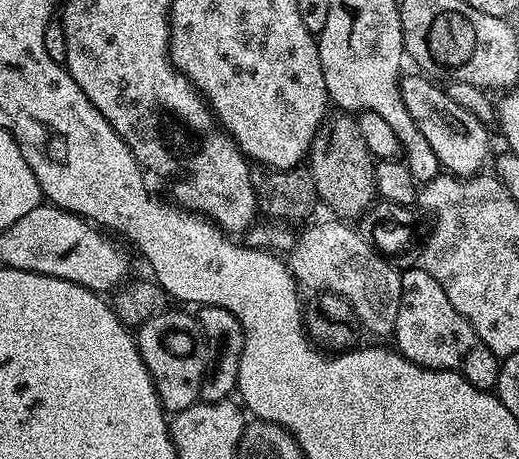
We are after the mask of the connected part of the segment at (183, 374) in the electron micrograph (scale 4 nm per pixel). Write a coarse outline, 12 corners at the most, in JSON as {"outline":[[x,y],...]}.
{"outline":[[166,309],[135,331],[169,413],[198,403],[211,366],[201,322]]}

